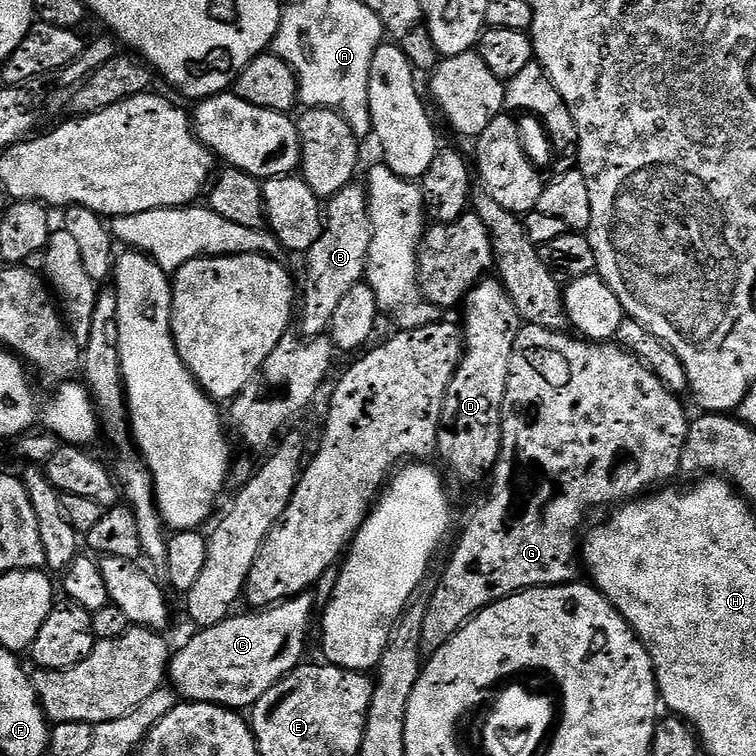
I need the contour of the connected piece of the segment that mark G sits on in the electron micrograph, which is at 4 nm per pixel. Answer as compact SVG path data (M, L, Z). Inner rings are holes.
M533 324L521 327L518 338L514 342L514 354L510 358L510 378L506 382L506 398L502 410L502 442L500 456L496 466L490 473L492 489L488 497L480 504L480 509L472 516L472 521L464 528L460 541L456 544L456 553L448 560L432 597L426 600L426 618L422 621L422 653L431 654L442 650L468 620L473 620L486 606L498 602L502 598L523 592L526 588L553 588L556 584L570 584L577 579L578 568L578 536L575 532L583 529L584 515L588 508L608 508L629 503L655 489L669 483L672 475L680 472L682 450L686 446L686 434L690 423L690 415L684 409L679 395L668 389L644 363L631 352L621 348L615 342L589 342L575 335L568 336L564 332L551 332Z

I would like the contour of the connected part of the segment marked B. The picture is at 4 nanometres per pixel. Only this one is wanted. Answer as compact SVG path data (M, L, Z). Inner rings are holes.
M360 182L347 184L327 201L324 233L306 253L308 273L304 276L304 305L298 308L299 331L305 337L325 335L331 329L334 309L349 290L354 290L354 286L365 279L371 237L367 187Z

